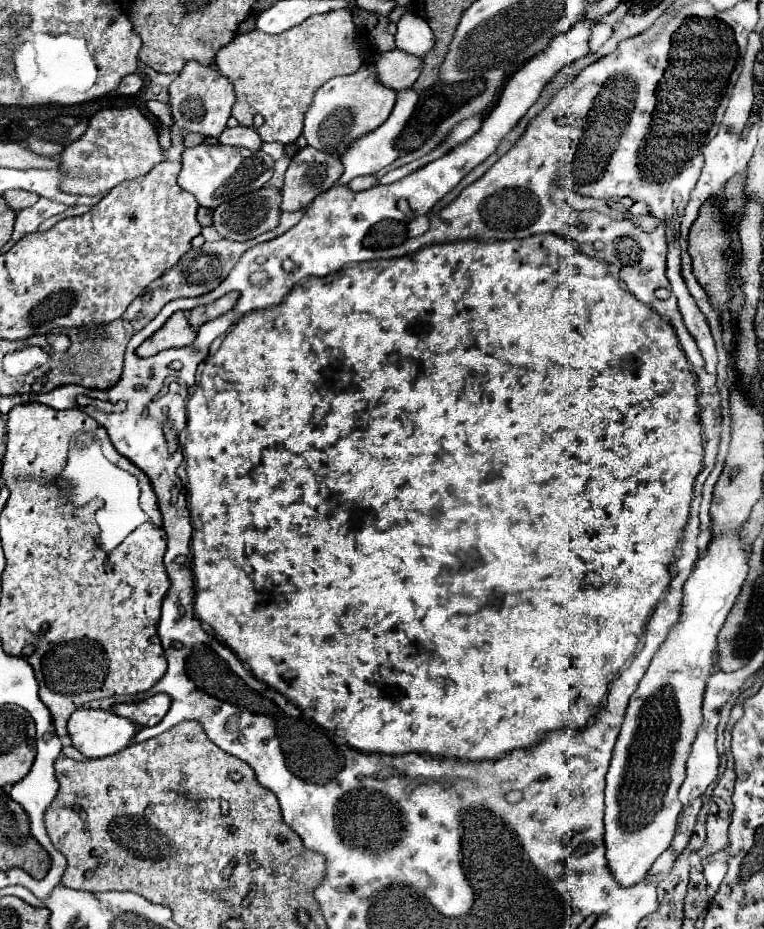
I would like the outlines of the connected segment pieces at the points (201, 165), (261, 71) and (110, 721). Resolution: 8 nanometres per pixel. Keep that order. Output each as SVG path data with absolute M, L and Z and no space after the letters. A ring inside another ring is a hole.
M199 144L195 148L185 148L181 162L183 170L179 174L179 186L191 192L197 198L199 206L205 208L217 208L231 198L259 190L273 176L273 158L267 156L263 150L251 152L247 148L235 148L225 144Z
M335 10L315 14L299 26L271 36L259 30L239 34L231 44L223 46L215 58L219 72L227 76L235 90L233 116L241 126L253 126L253 118L261 114L265 124L257 128L263 142L293 144L301 136L303 118L313 102L313 94L333 76L353 74L365 64L363 52L367 40L359 38L351 10Z
M77 708L67 722L73 746L87 758L105 758L129 746L137 726L111 710Z

